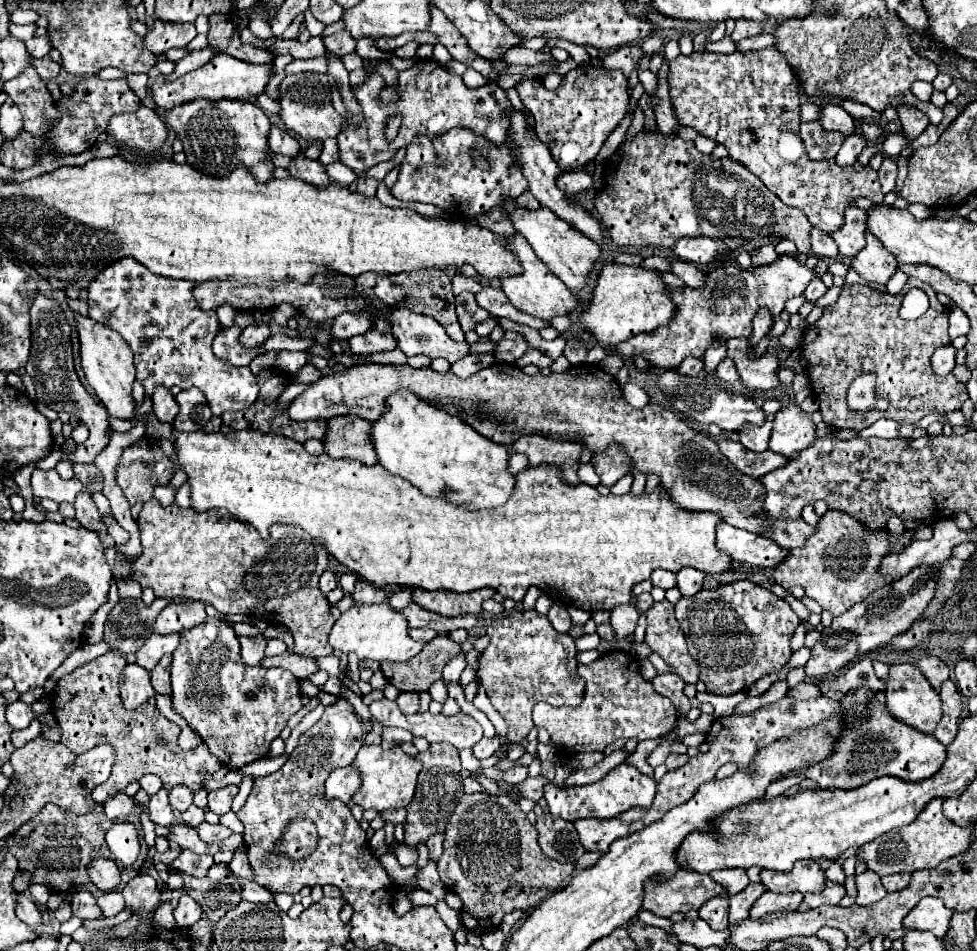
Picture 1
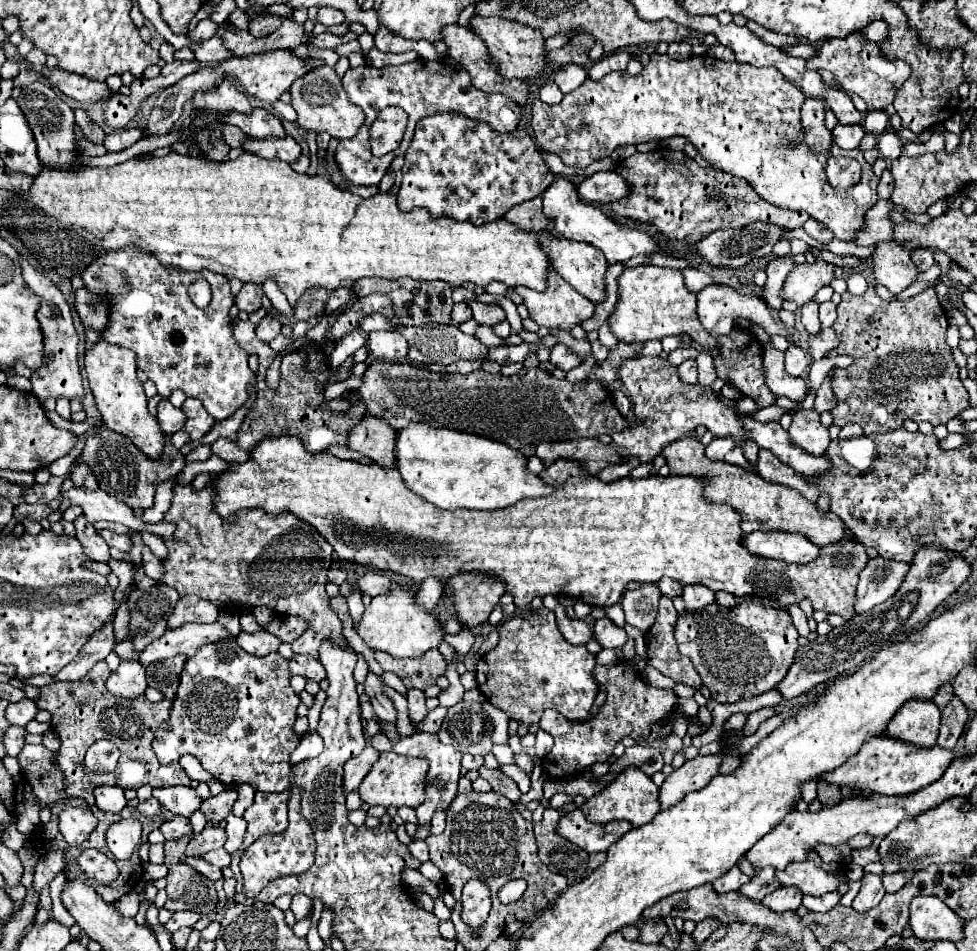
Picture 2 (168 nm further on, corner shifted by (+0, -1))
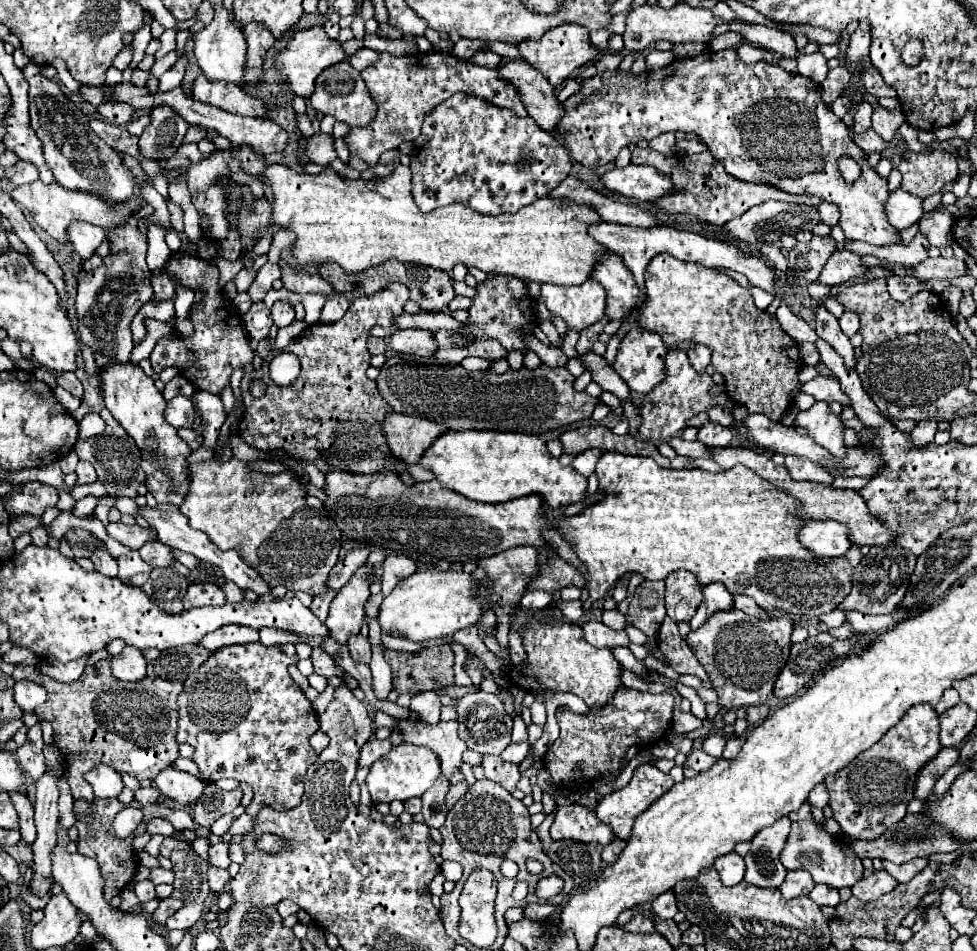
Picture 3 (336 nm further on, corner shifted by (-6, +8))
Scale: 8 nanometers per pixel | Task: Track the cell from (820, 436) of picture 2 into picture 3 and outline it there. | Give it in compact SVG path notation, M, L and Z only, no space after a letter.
M814 402L812 408L798 412L796 424L808 430L808 436L824 446L832 456L842 458L846 452L844 446L844 424L842 420L830 412L826 402Z

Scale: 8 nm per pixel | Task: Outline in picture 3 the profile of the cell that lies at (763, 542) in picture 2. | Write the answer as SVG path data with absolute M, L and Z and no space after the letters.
M808 520L798 530L798 540L816 556L842 556L850 548L846 526L832 520Z

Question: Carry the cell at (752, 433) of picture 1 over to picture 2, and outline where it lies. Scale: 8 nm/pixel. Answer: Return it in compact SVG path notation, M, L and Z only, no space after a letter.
M760 449L756 469L766 481L794 487L800 493L804 493L806 499L810 499L810 501L816 501L820 497L820 493L816 493L816 489L812 489L812 485L808 485L808 481L804 481L802 473L796 473L792 467L784 465L774 453L768 453L766 449Z

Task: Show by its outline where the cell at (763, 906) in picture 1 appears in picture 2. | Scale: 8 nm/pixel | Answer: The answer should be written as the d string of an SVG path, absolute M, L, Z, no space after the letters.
M780 887L774 893L766 895L762 901L766 907L770 907L776 913L782 911L796 911L802 903L802 893L796 887Z

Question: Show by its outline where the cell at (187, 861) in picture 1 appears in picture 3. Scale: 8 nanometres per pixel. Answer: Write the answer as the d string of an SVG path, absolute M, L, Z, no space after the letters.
M214 844L208 850L208 862L216 868L228 868L230 866L230 858L228 858L228 844Z

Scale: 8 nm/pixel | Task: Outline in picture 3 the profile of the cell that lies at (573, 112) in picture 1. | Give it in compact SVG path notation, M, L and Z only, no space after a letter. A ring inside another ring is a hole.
M726 48L722 52L706 50L696 58L678 58L664 68L646 70L642 74L604 70L592 78L580 80L580 90L572 94L562 108L564 116L560 118L556 132L562 136L570 156L584 166L594 168L608 164L624 146L652 140L664 132L694 132L734 178L764 182L790 194L818 196L824 202L836 204L840 208L838 224L848 240L862 240L876 246L898 242L898 232L890 228L884 214L884 202L888 196L886 178L868 164L866 154L850 140L846 124L836 118L830 108L822 108L822 100L818 100L818 84L806 76L788 74L784 68L768 64L766 60L744 64L734 48ZM844 154L856 158L862 166L862 176L854 184L846 184L840 176L836 162Z

